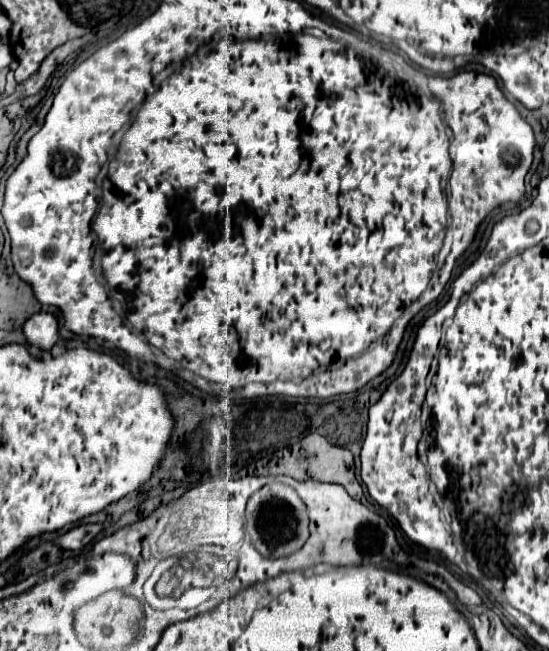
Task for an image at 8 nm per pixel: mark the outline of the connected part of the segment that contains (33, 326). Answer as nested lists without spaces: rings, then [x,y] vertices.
[[[51,312],[33,314],[25,322],[23,332],[25,332],[29,344],[39,346],[41,350],[49,350],[59,340],[59,322],[57,322],[57,316],[51,314]]]

